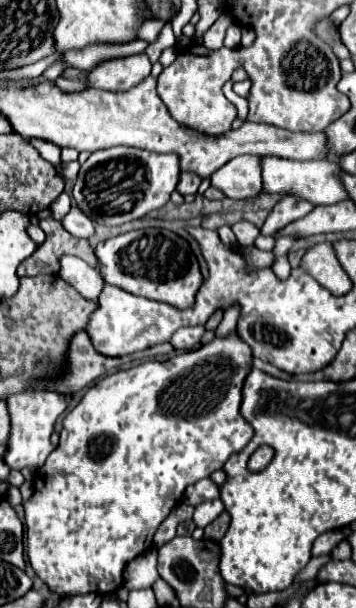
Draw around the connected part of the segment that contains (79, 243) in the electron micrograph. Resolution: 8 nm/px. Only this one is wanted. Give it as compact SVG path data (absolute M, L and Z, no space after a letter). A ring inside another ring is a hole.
M48 217L40 219L40 227L46 233L46 241L34 251L32 257L28 257L20 267L18 275L20 277L36 277L40 273L48 275L58 275L60 271L60 255L74 255L90 263L94 269L98 269L98 259L94 255L94 249L90 247L88 241L72 237L60 221Z

